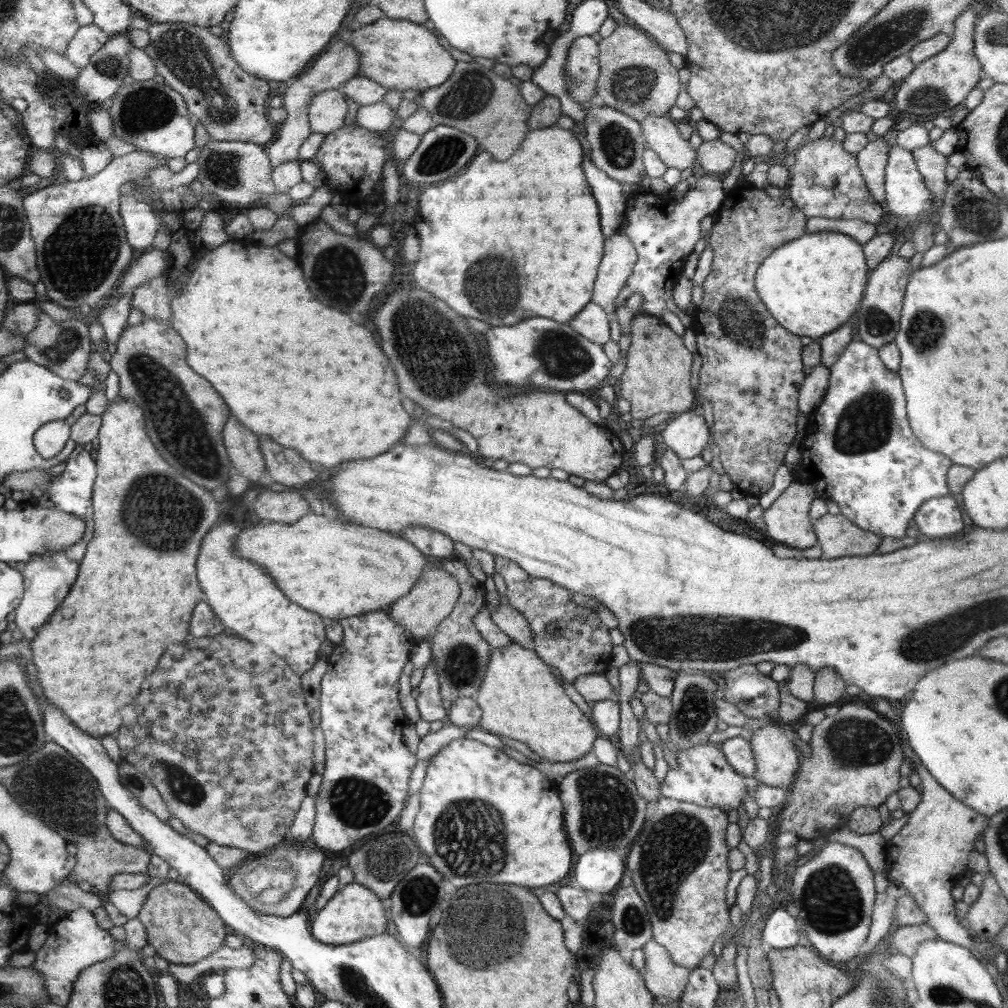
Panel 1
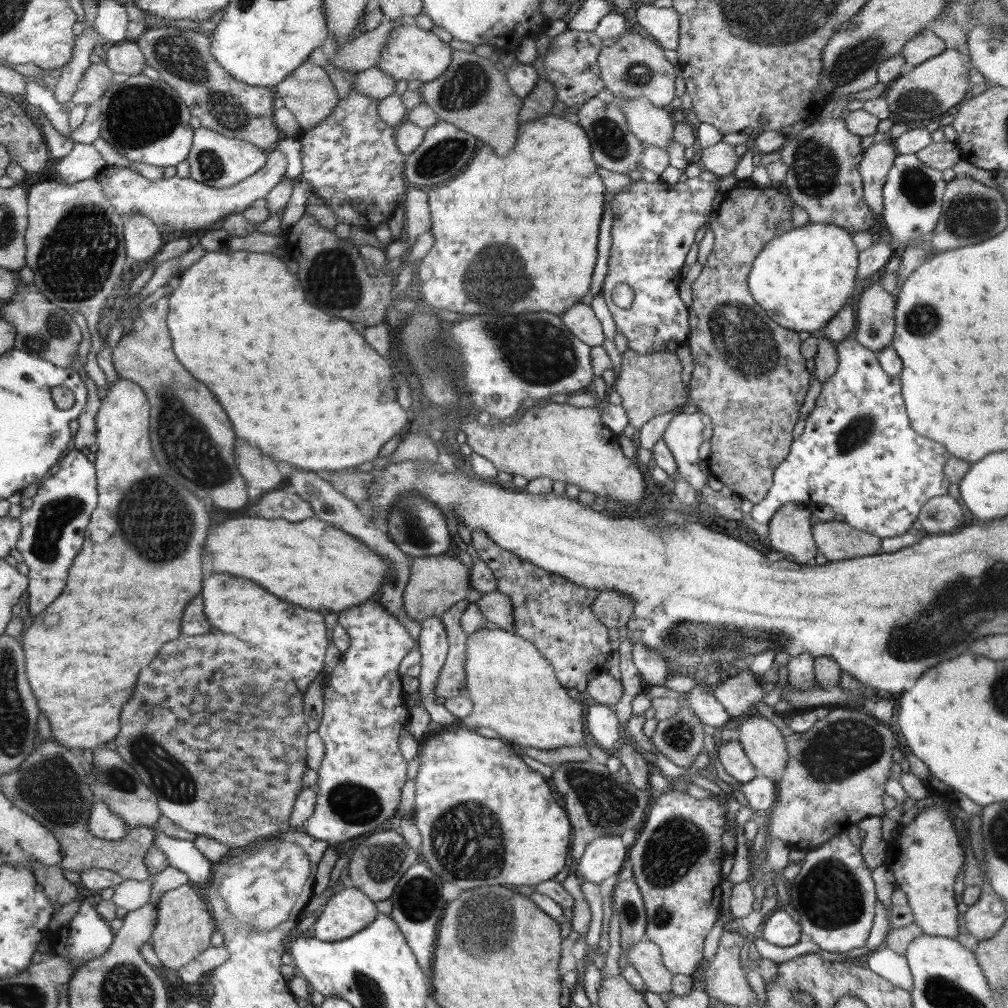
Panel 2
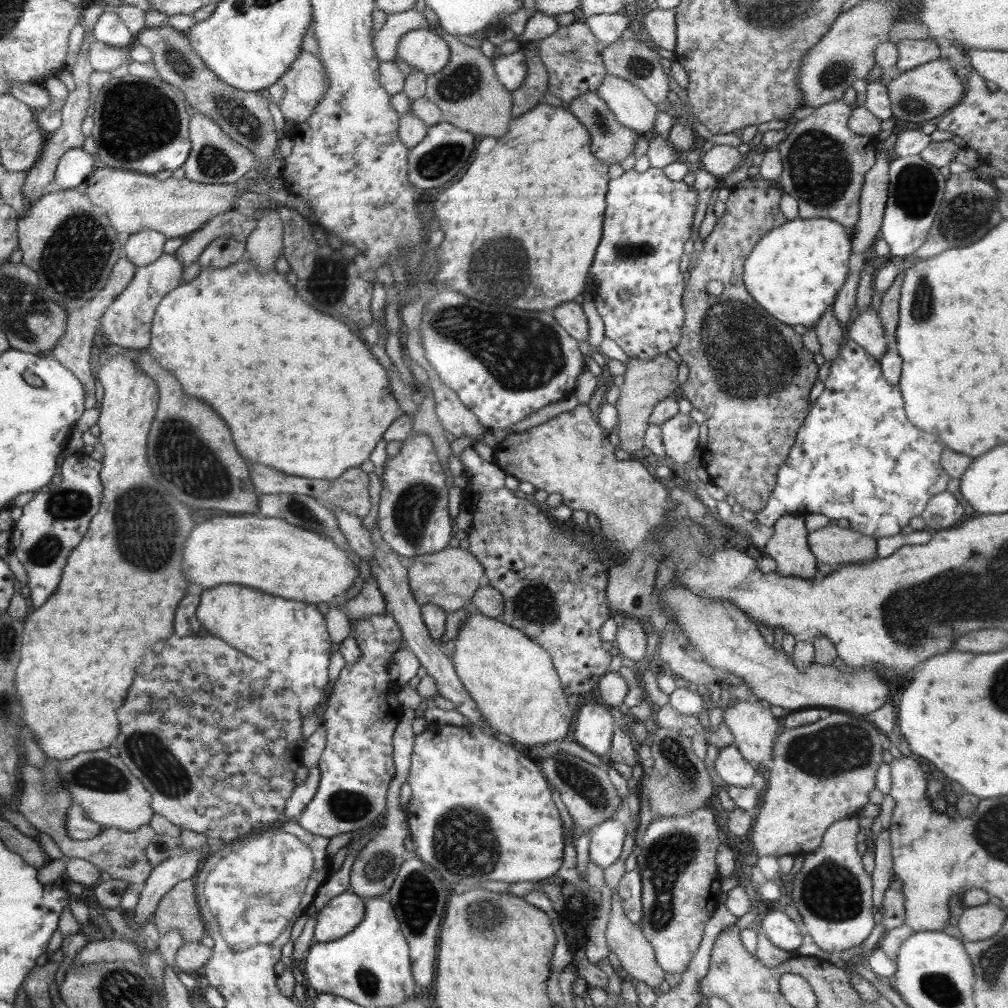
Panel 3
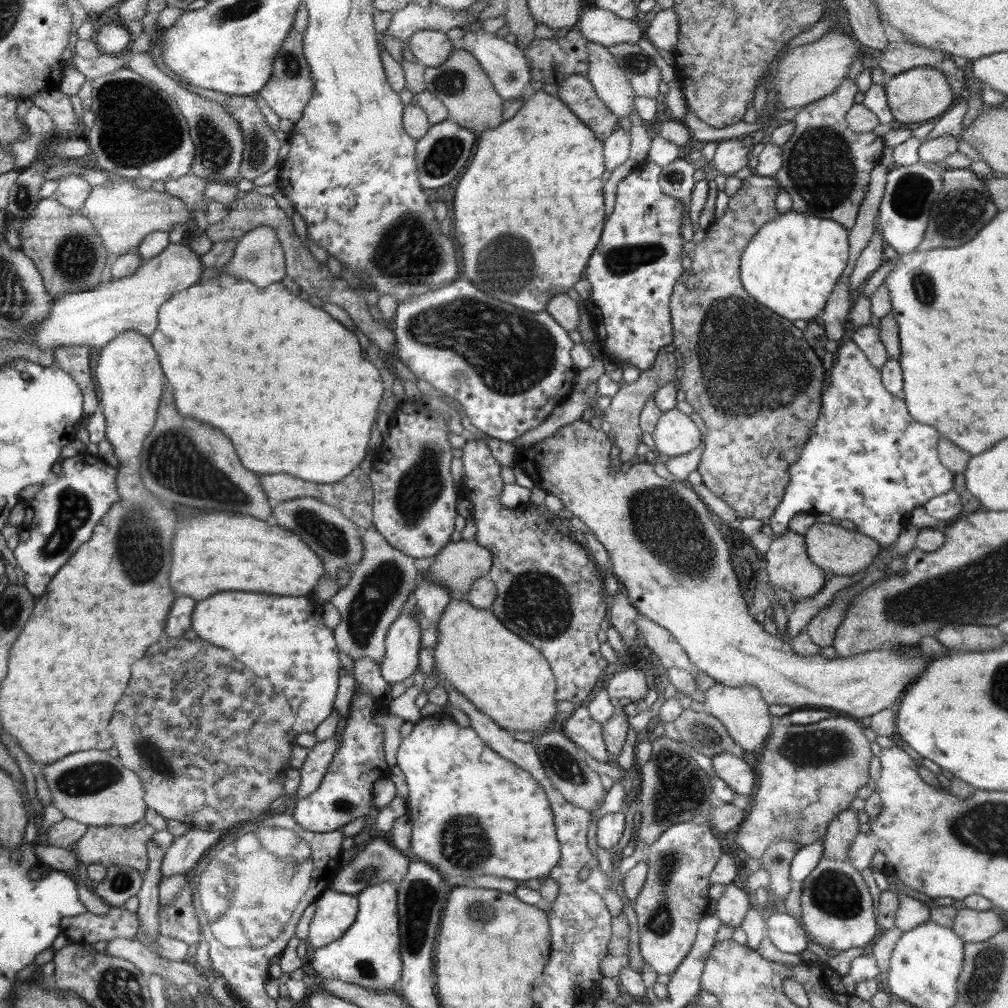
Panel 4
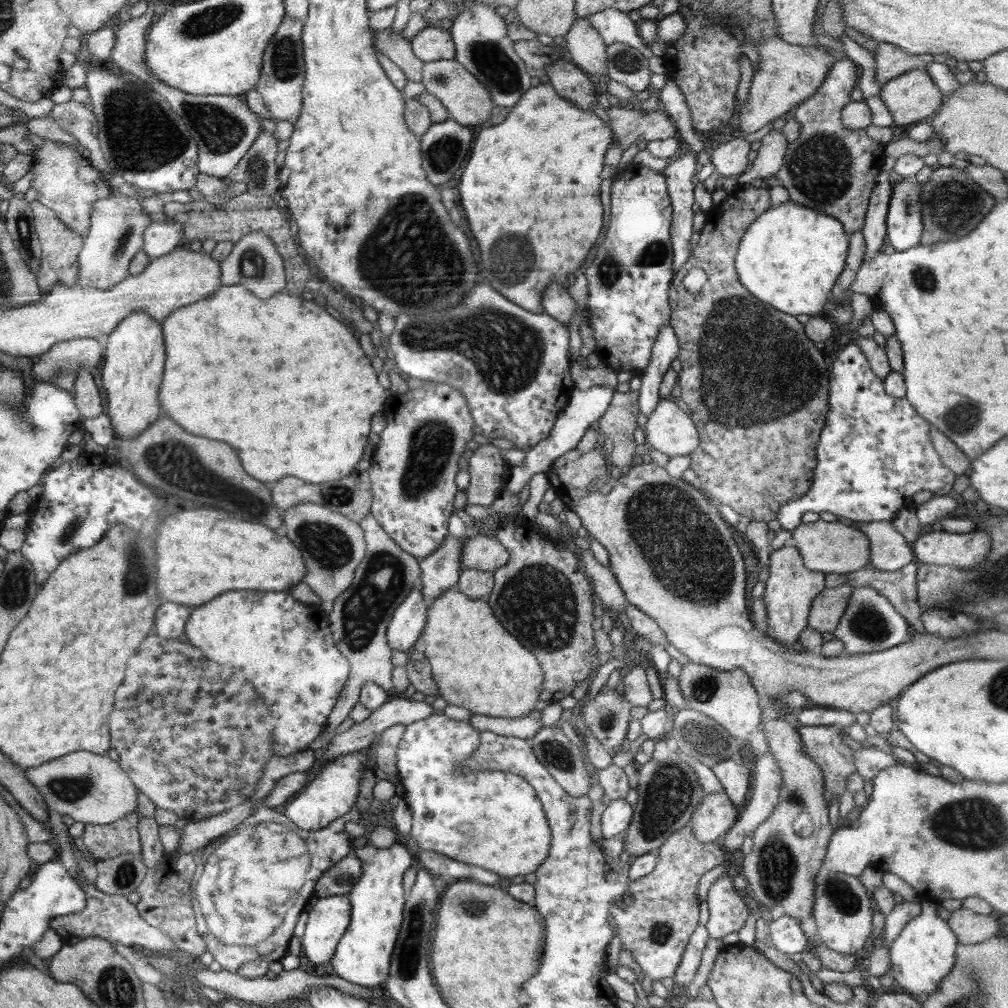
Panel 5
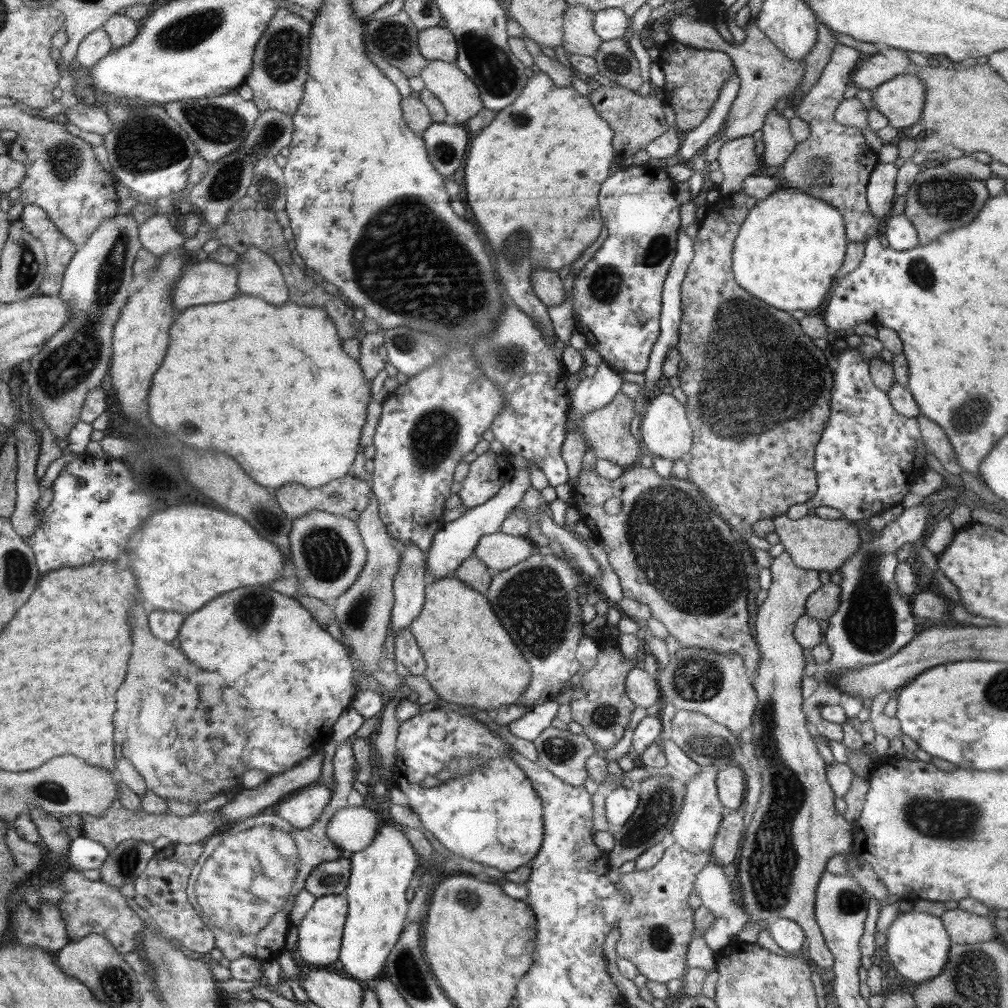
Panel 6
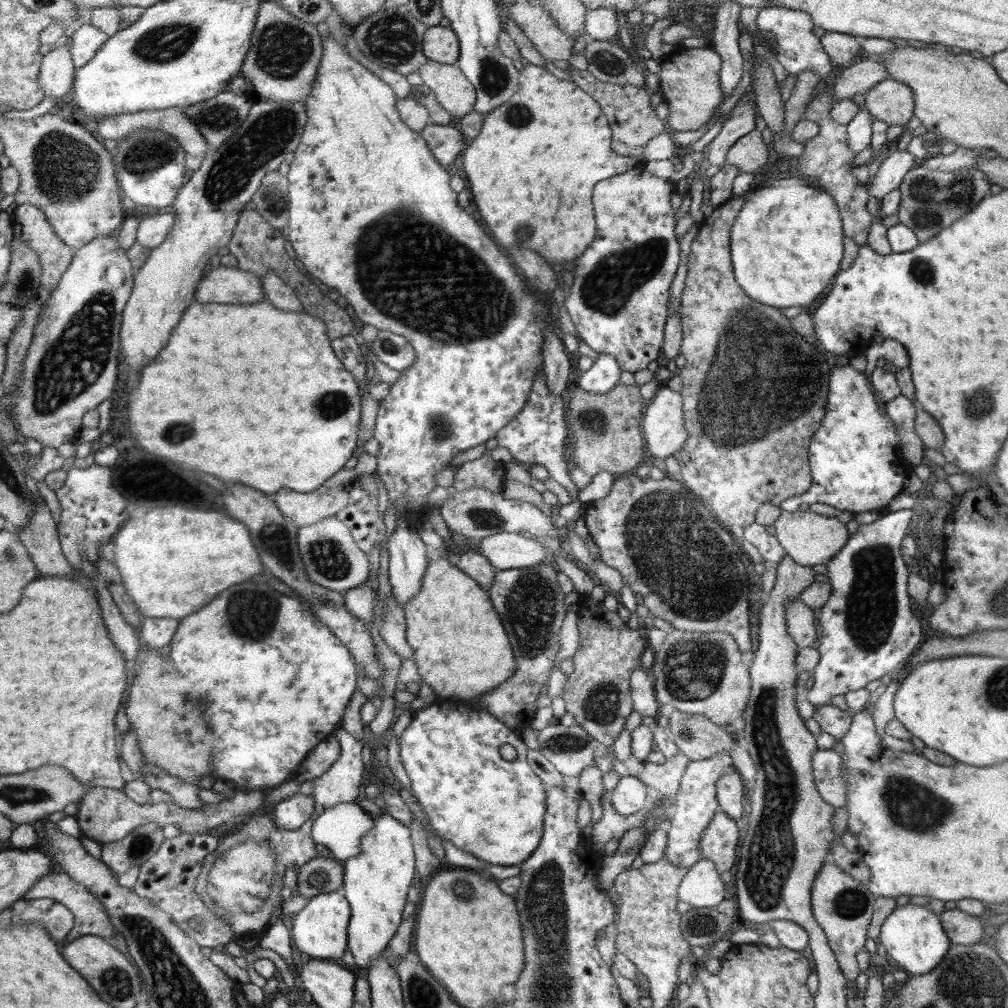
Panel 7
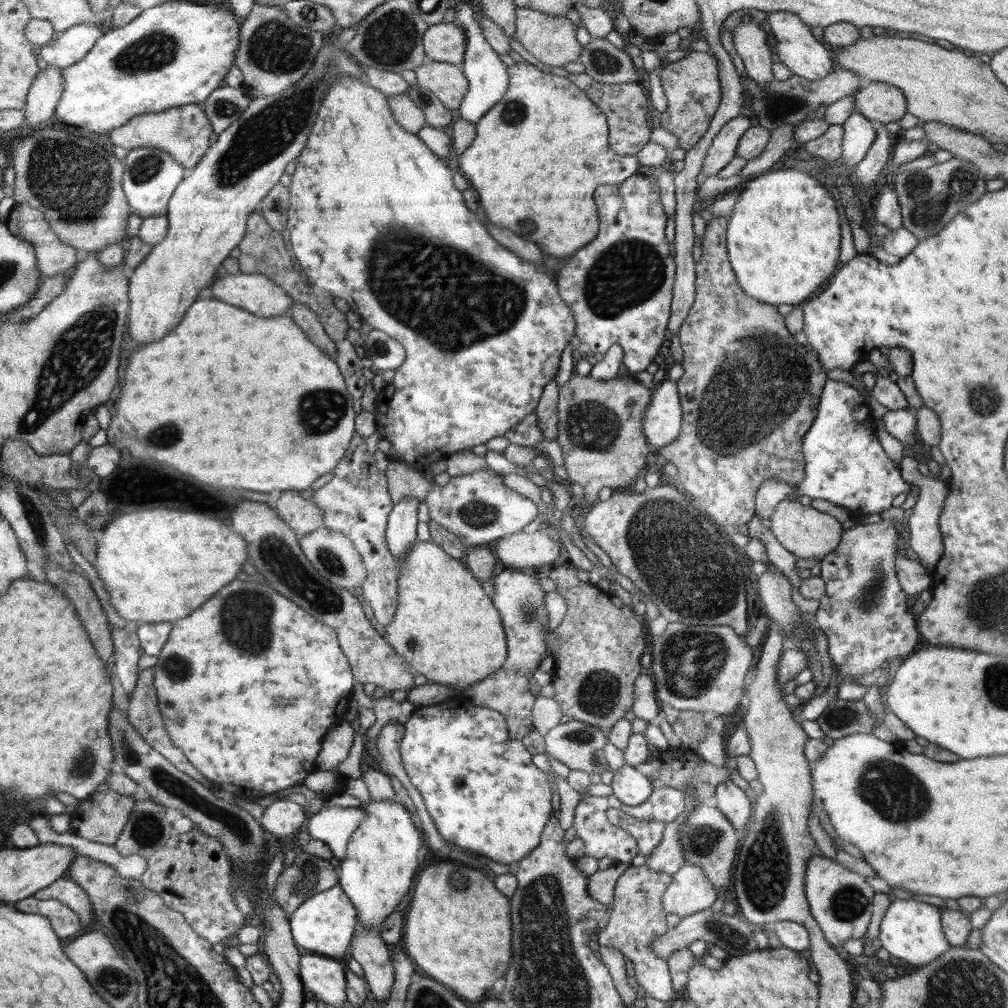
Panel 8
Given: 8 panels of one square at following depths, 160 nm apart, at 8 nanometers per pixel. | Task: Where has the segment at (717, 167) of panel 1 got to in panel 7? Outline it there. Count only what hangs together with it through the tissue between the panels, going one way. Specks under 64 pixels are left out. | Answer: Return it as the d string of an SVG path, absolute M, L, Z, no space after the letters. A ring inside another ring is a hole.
M756 128L746 136L739 138L728 152L726 164L733 164L739 172L754 172L764 167L771 150L771 145L762 141L762 133Z

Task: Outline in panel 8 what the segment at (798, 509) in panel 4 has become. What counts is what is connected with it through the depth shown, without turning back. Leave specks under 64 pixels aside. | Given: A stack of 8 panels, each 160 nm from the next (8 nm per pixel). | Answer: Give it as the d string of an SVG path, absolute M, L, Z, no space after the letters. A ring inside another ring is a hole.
M828 379L823 386L818 412L808 432L804 435L802 450L805 456L805 477L796 492L790 494L788 501L808 496L816 500L826 500L850 512L860 510L862 514L883 514L892 507L894 498L914 489L902 479L900 468L884 452L875 432L875 419L866 397L852 385Z

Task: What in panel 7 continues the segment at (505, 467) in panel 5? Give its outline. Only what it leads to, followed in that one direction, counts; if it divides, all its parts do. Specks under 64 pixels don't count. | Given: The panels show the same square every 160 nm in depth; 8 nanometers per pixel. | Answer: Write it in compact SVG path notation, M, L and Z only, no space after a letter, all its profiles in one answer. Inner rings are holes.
M490 455L460 464L454 468L453 486L457 492L468 490L473 486L481 486L492 493L502 494L505 486L504 464L494 460Z

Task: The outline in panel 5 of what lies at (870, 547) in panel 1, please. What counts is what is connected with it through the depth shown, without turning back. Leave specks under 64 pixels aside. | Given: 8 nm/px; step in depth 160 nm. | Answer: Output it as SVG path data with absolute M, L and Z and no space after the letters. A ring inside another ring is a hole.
M803 522L790 532L792 543L800 552L802 562L808 570L822 573L848 574L859 569L870 561L870 543L868 537L853 526L844 526L840 522L817 522L804 524Z

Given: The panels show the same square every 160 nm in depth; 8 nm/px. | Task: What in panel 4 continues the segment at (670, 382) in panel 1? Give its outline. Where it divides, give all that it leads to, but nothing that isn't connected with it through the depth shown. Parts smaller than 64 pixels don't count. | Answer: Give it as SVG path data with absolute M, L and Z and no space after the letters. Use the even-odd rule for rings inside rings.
M661 351L657 354L654 364L645 371L641 371L639 378L631 383L626 383L619 391L611 397L611 406L604 410L604 420L611 424L611 431L614 432L614 442L620 449L620 458L622 462L629 461L641 441L643 430L639 425L639 418L648 398L665 384L676 381L675 372L679 365L679 356L677 353L668 353Z

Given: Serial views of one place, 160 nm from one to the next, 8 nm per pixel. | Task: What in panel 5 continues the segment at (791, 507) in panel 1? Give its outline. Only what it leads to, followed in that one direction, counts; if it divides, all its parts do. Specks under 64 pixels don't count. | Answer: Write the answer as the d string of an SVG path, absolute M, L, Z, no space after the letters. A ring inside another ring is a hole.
M792 543L773 550L769 555L770 572L763 594L768 614L766 634L777 643L790 648L794 642L799 641L799 635L808 627L812 601L825 589L825 573L808 570L798 551Z

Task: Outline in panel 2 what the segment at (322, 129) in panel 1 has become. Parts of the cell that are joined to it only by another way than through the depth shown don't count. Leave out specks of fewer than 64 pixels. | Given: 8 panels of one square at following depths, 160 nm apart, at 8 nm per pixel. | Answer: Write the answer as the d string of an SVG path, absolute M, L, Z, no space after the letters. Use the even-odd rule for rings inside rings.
M308 61L292 71L273 91L276 97L282 98L284 106L294 114L301 128L305 130L318 126L322 120L332 114L340 99L327 72L320 65L315 66Z

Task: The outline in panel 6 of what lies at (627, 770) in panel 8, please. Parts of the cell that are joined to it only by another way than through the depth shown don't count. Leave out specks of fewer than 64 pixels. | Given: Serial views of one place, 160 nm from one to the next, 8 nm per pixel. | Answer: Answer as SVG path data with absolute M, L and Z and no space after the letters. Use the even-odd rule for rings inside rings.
M623 786L618 787L618 789L614 789L608 797L605 800L605 809L606 809L606 818L607 822L610 824L611 828L617 829L622 824L624 824L630 816L632 816L632 813L634 810L636 810L636 807L638 806L639 801L639 793L636 787L631 789L626 789Z

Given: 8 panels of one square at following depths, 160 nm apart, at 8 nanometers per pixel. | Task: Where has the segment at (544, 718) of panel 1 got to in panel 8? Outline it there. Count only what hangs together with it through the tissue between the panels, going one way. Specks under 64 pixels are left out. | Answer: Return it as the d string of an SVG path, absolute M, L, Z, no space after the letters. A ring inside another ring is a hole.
M416 540L399 562L398 604L394 618L384 626L386 641L418 674L431 682L464 691L497 672L507 657L506 638L498 609L462 559L450 556L440 546Z

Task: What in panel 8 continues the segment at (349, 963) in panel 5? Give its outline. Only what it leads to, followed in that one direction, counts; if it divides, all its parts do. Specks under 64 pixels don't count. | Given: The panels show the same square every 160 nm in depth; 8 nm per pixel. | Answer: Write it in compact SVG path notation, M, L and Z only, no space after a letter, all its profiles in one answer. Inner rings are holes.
M371 800L361 808L366 818L348 841L347 855L340 861L339 885L356 907L358 925L380 929L408 894L427 843L399 800Z

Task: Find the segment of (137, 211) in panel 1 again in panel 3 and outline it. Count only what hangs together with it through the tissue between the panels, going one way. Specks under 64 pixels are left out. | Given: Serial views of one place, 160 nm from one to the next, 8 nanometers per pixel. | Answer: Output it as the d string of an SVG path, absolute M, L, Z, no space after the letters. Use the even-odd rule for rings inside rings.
M154 229L136 231L128 235L128 240L124 244L125 257L138 267L150 264L163 255L167 238L164 233Z

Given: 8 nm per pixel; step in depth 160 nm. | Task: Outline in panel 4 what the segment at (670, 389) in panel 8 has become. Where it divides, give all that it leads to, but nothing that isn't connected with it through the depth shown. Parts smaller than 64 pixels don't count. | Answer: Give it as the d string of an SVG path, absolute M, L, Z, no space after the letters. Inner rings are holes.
M676 407L661 413L652 436L656 447L655 452L662 458L686 454L703 443L703 435L696 427L696 423L690 419L690 415L682 413Z

